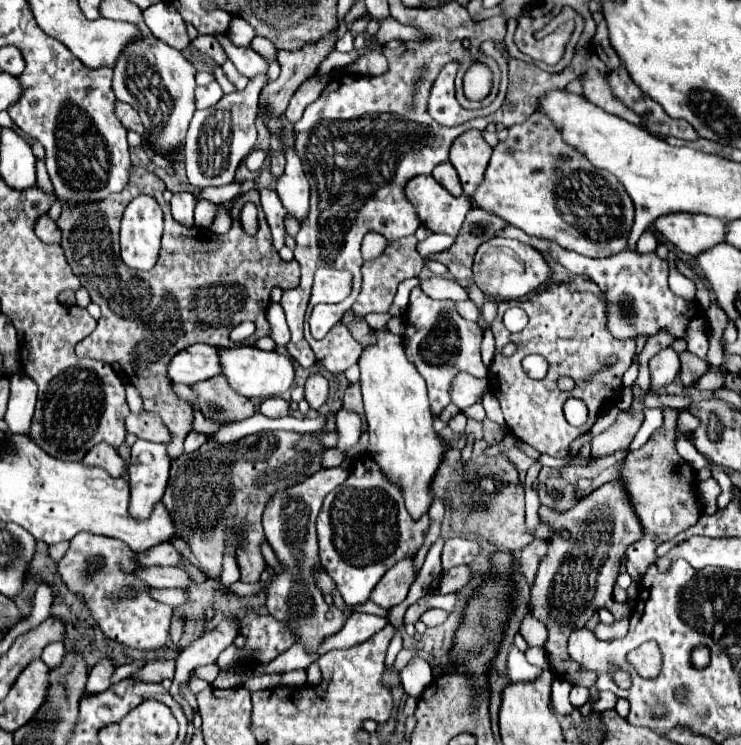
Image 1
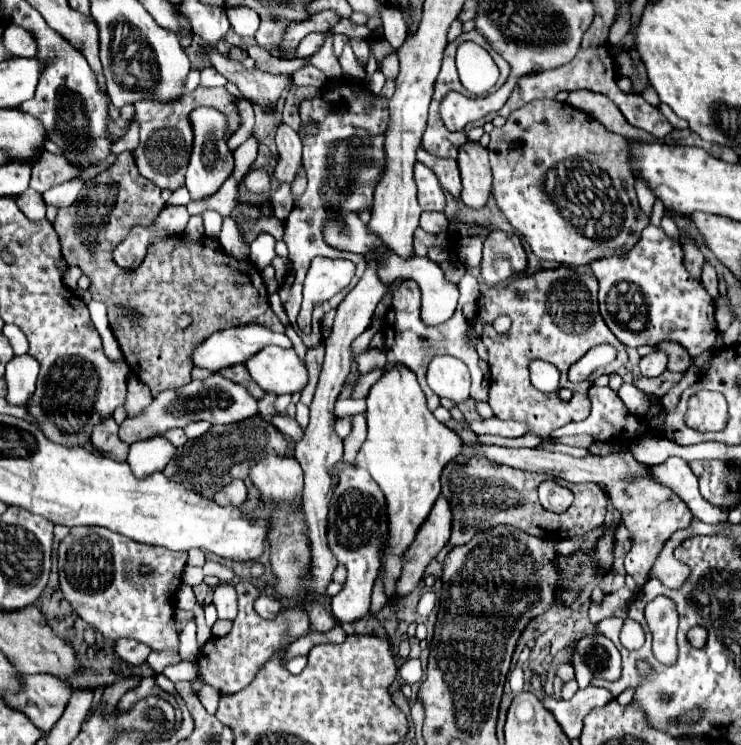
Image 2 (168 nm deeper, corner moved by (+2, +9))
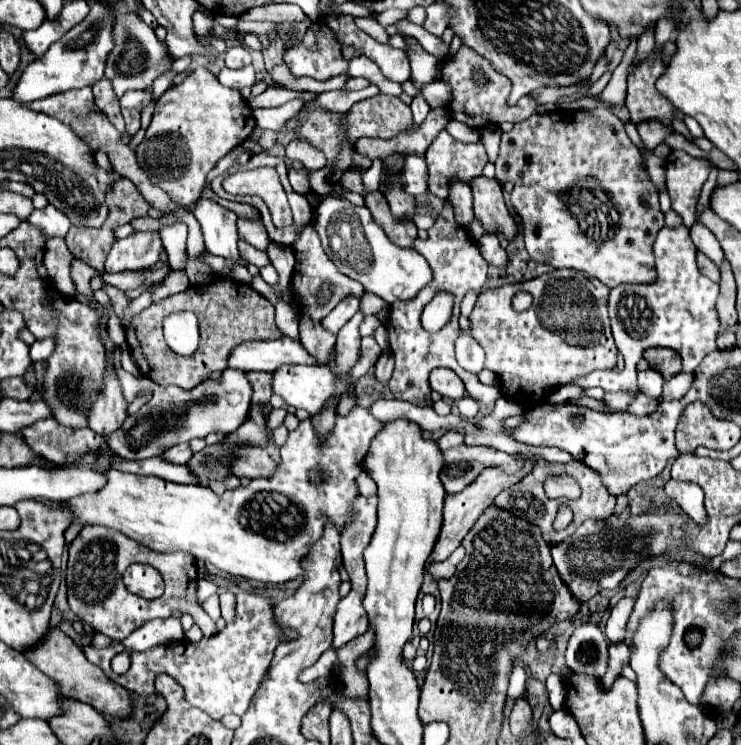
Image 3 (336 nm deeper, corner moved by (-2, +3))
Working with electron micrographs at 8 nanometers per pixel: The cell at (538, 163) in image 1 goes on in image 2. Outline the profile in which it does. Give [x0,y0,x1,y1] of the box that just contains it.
[488,100,650,266]

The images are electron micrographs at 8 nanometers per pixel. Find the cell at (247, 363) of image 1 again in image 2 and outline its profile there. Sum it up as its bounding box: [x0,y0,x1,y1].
[246,346,308,394]

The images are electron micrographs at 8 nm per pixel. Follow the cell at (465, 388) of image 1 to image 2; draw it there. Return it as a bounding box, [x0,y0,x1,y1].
[428,356,470,402]

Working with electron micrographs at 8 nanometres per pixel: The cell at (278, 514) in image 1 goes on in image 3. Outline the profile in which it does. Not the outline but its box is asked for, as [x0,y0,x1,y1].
[232,448,278,480]

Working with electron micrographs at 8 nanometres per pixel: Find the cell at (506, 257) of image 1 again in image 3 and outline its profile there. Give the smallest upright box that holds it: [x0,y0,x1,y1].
[478,234,508,268]

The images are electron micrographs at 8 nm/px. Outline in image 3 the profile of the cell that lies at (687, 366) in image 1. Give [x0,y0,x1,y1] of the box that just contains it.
[644,348,682,380]

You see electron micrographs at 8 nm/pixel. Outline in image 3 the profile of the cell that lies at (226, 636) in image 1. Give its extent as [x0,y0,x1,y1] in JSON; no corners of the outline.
[220,590,236,622]

